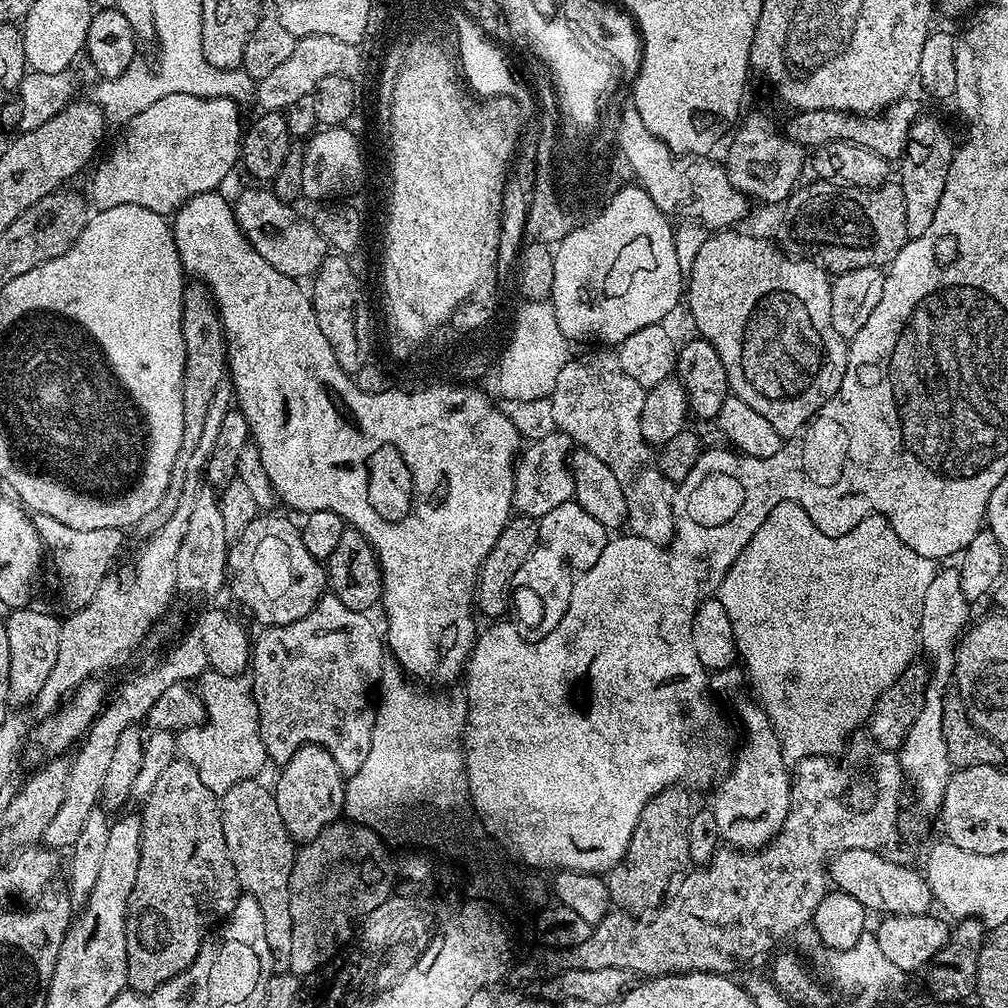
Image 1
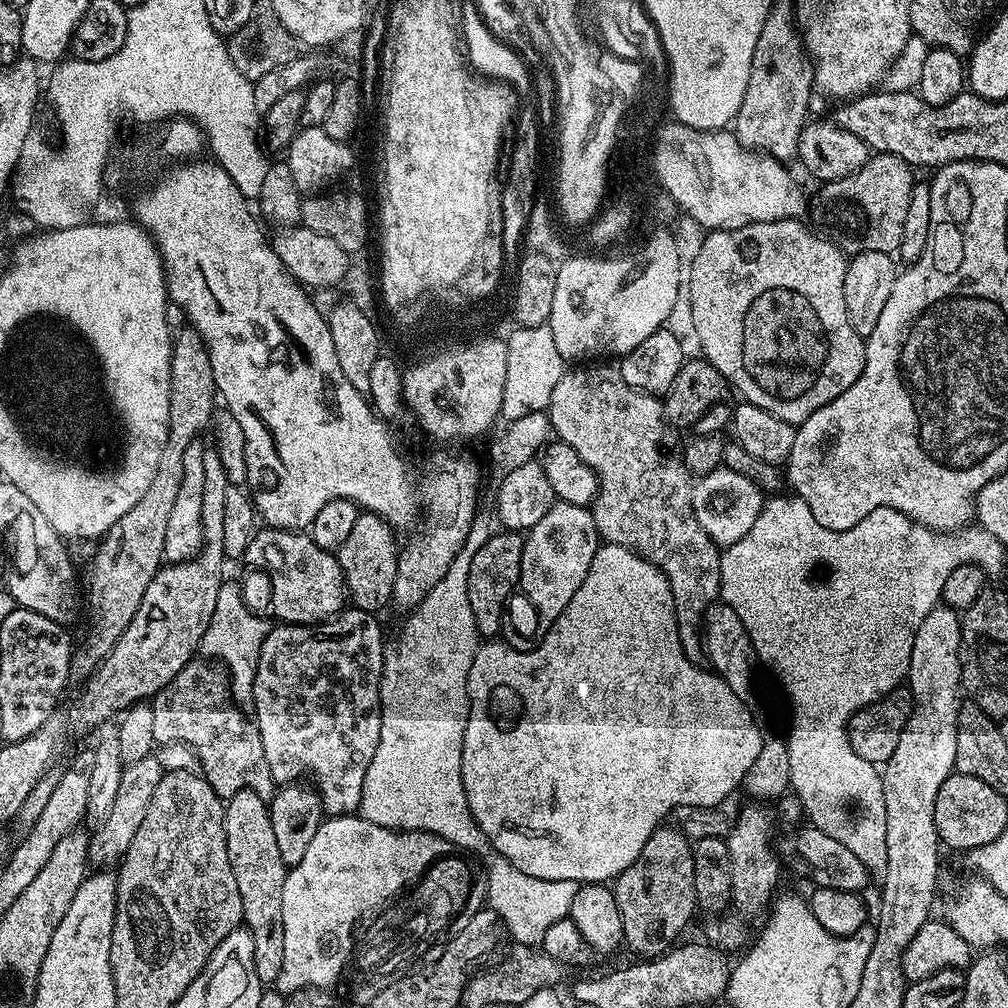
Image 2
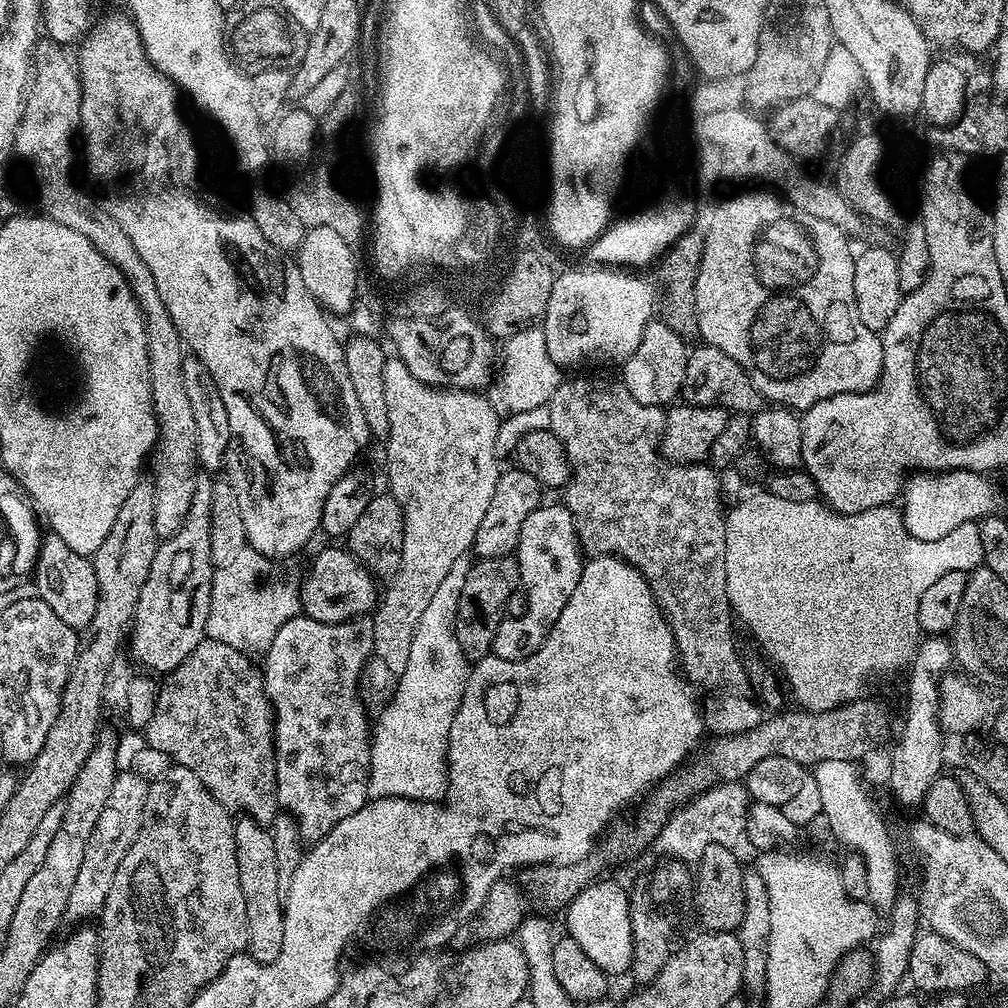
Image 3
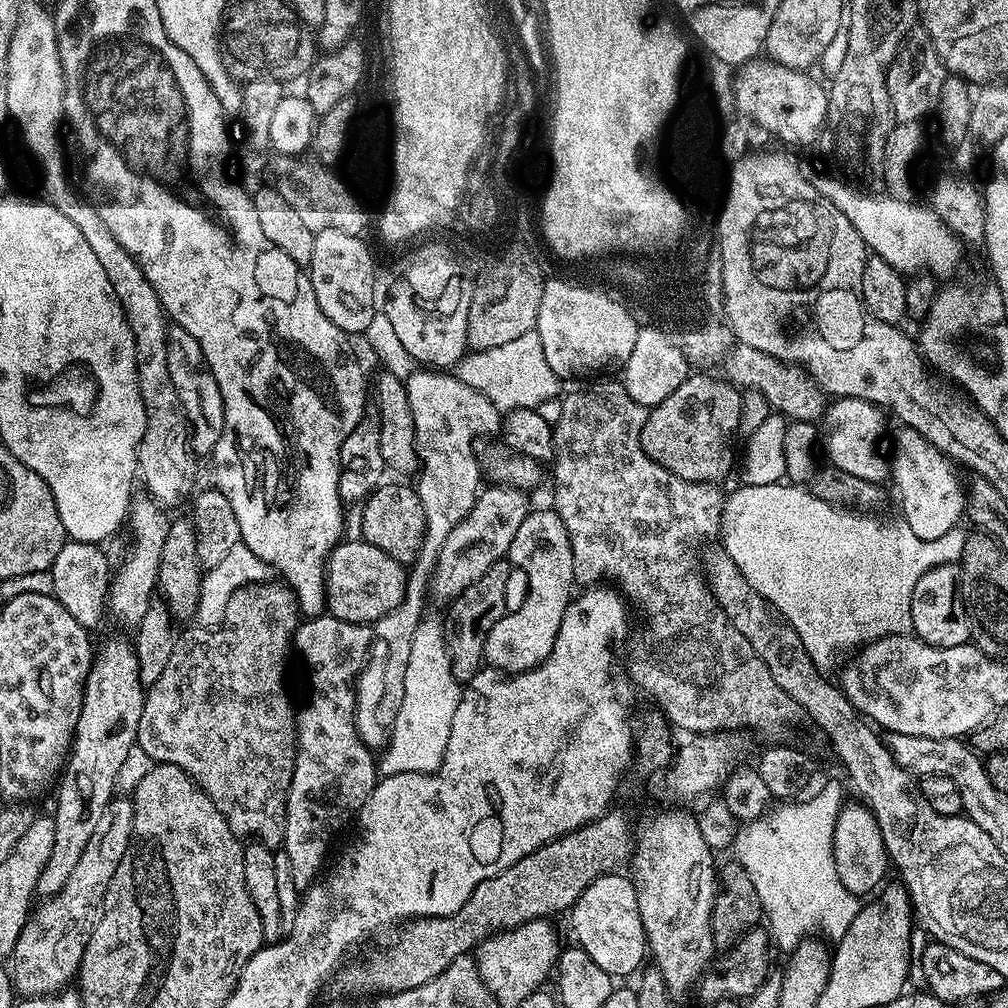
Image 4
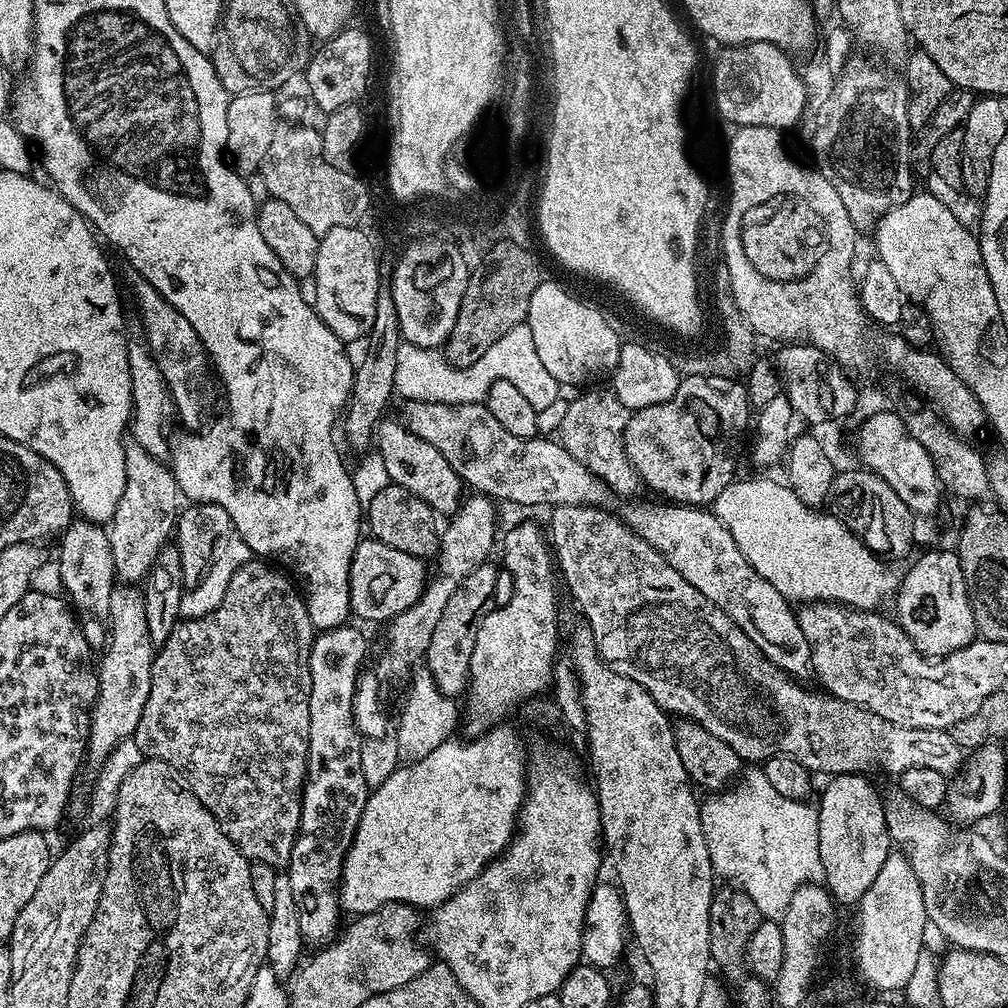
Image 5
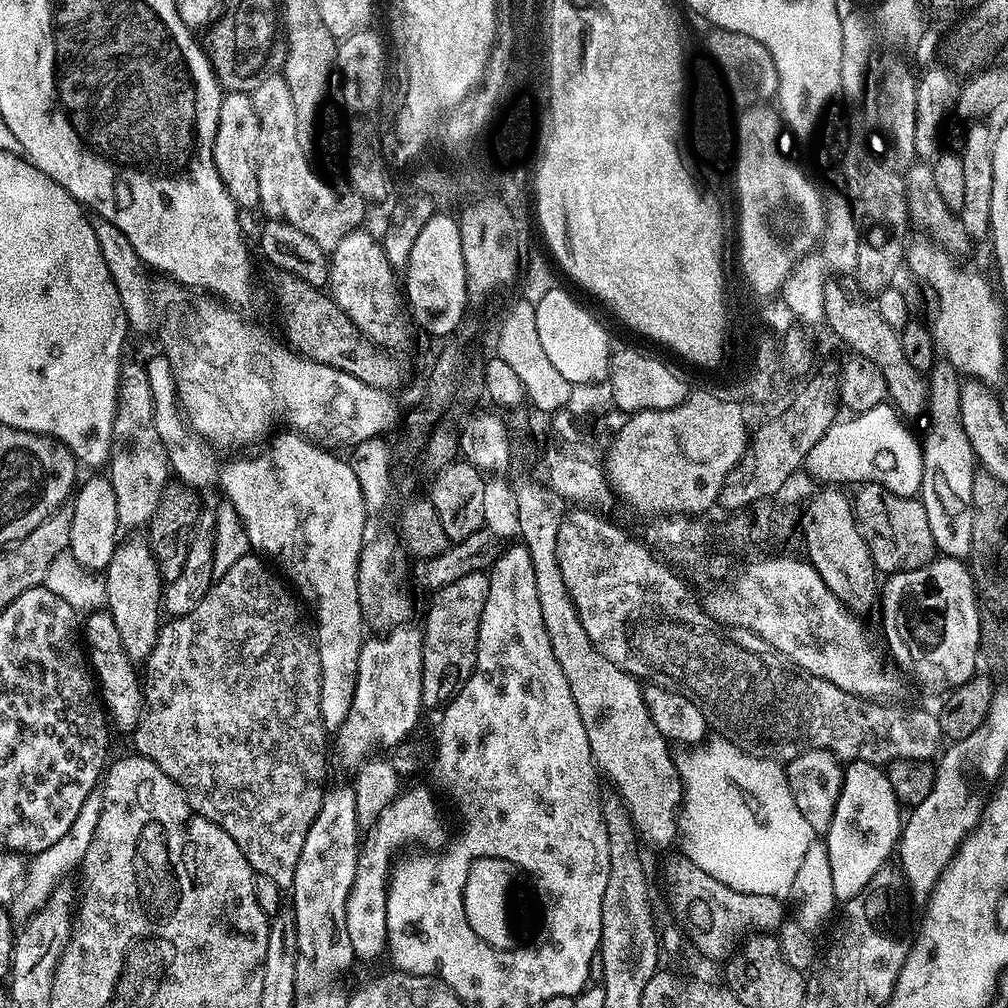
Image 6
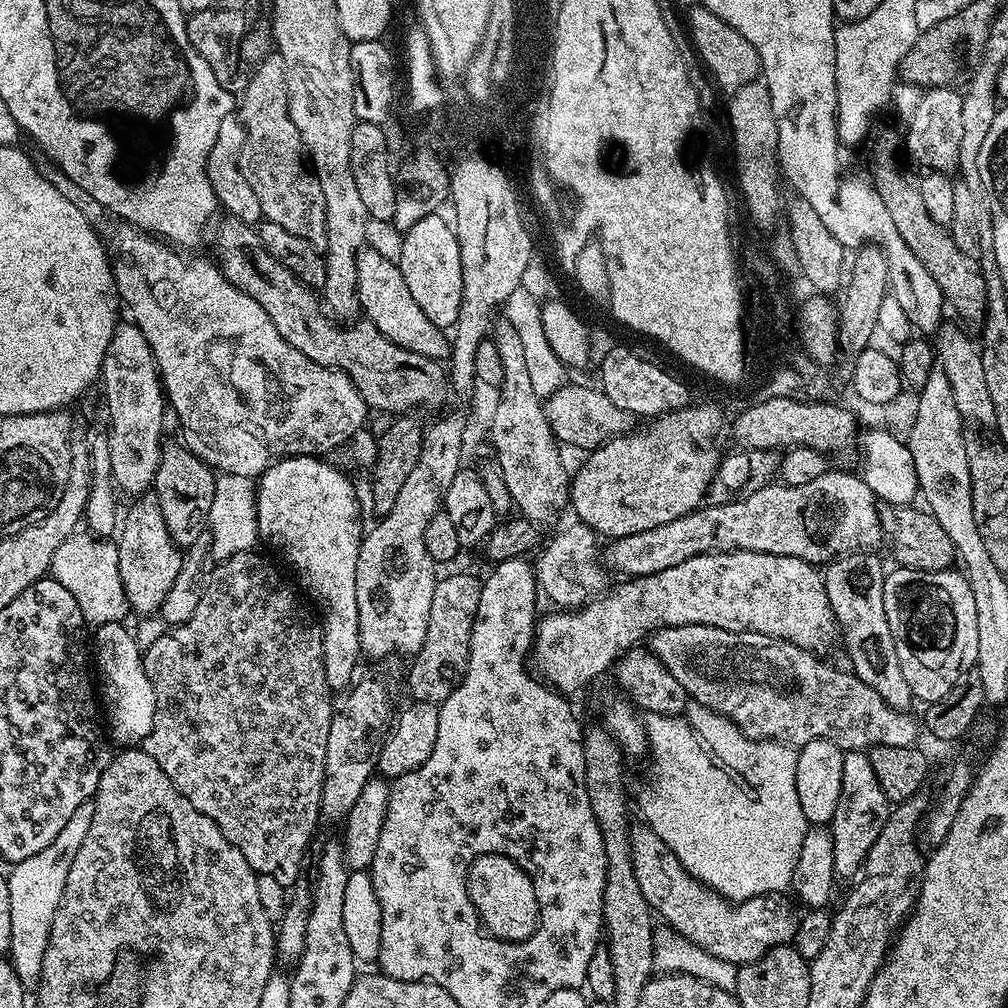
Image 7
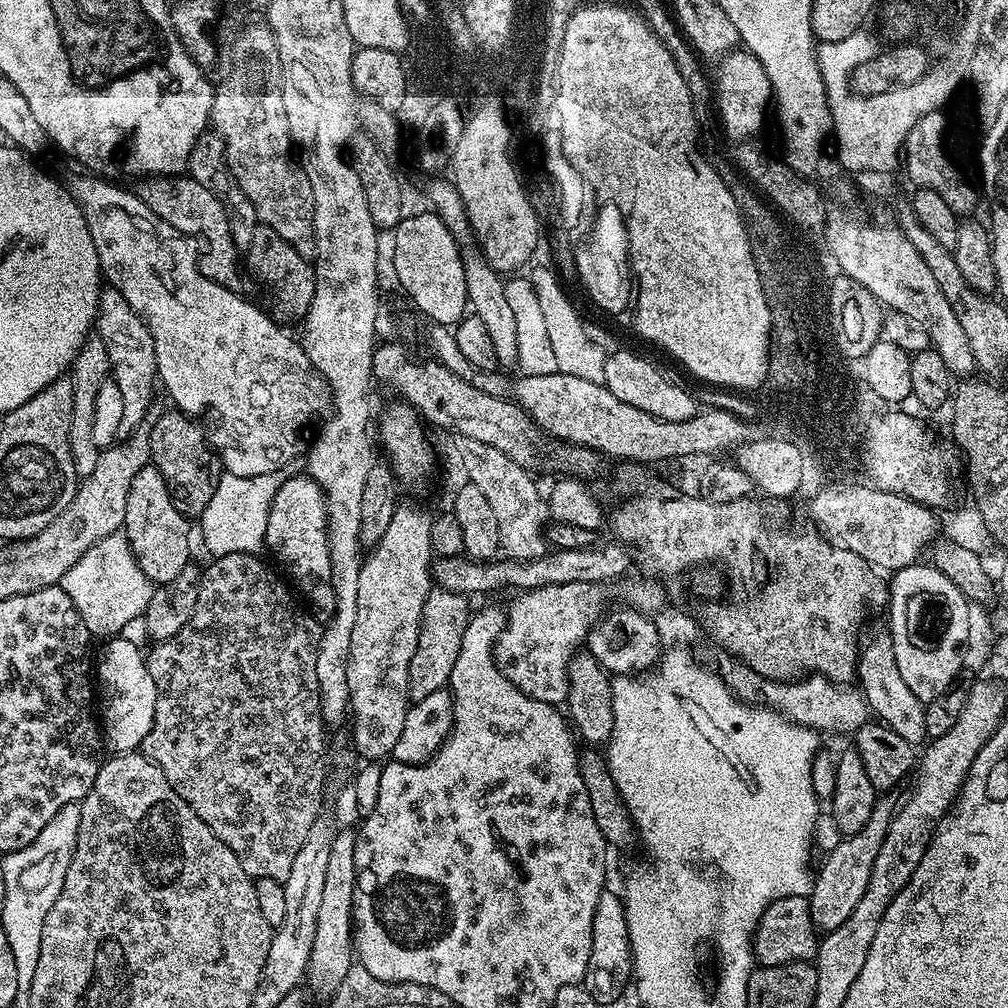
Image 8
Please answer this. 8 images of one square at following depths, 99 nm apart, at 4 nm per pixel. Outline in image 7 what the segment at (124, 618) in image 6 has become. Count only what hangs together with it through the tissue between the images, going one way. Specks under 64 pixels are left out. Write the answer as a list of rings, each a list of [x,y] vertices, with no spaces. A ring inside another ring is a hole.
[[[144,494],[131,502],[132,509],[122,516],[122,531],[119,533],[121,536],[115,541],[118,574],[128,599],[129,609],[133,613],[156,614],[162,606],[162,598],[166,598],[170,586],[174,586],[174,578],[178,578],[178,570],[182,566],[184,556],[178,545],[170,538],[170,530],[166,530],[166,518],[162,518],[162,510],[155,495]]]

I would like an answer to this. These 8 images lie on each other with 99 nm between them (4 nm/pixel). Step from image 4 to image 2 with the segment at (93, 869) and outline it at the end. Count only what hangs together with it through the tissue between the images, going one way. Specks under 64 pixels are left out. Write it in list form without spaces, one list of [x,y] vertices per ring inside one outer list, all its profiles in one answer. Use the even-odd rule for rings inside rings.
[[[156,755],[147,756],[133,764],[125,764],[122,770],[122,782],[118,782],[118,794],[114,797],[114,806],[110,814],[99,821],[100,828],[91,833],[88,841],[88,863],[92,866],[110,866],[123,857],[124,851],[134,842],[134,834],[138,834],[138,826],[142,826],[142,818],[146,818],[146,810],[150,806],[150,798],[154,798],[154,790],[158,790],[158,782],[165,770],[158,762]]]

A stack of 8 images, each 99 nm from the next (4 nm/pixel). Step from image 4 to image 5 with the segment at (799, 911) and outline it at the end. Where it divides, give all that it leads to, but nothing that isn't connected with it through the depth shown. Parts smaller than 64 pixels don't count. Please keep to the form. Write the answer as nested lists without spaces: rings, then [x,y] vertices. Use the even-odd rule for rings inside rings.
[[[763,770],[747,772],[739,777],[738,783],[731,790],[709,795],[709,800],[700,804],[700,821],[710,850],[713,873],[717,877],[725,876],[728,879],[725,881],[750,894],[761,917],[780,918],[788,910],[799,887],[819,881],[824,875],[819,856],[817,809],[813,805],[811,808],[808,802],[791,800],[778,794]]]

